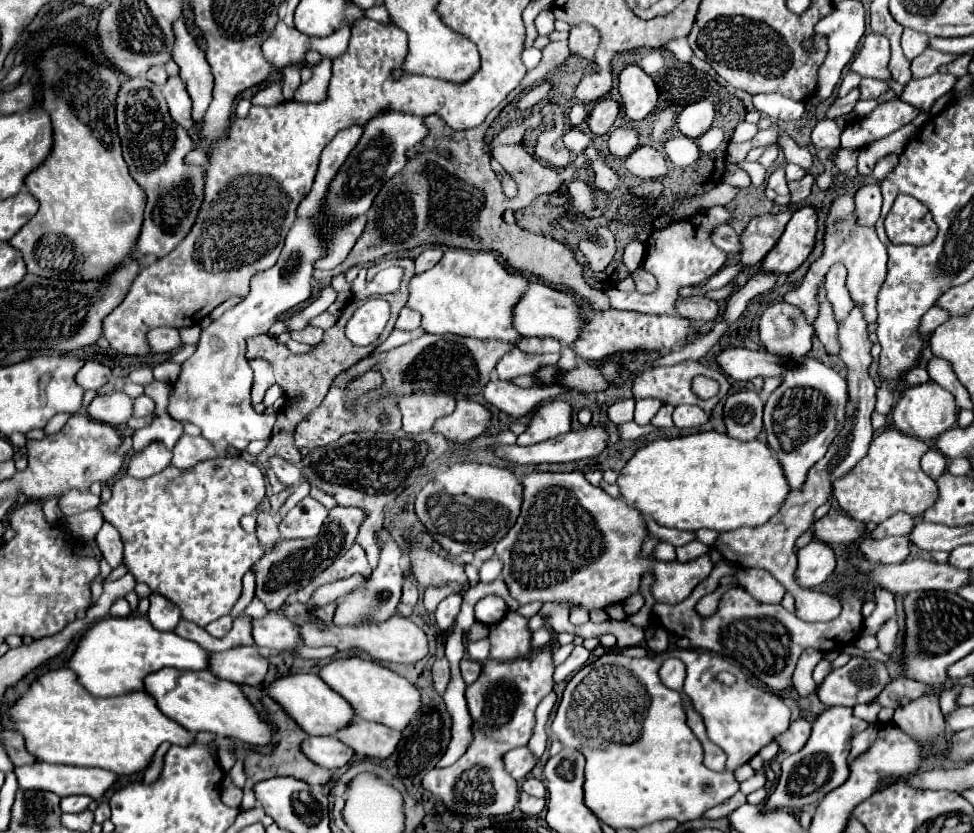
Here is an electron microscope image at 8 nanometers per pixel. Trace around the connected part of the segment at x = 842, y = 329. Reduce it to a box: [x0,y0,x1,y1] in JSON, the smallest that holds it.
[716,304,876,622]

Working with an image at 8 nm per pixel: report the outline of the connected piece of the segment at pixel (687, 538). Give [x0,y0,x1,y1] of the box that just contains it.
[648,522,696,546]

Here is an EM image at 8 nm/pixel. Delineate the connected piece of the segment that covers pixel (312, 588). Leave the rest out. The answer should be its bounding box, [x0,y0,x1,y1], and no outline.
[296,544,372,604]

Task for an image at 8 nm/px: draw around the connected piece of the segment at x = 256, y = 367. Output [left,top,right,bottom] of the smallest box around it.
[250,358,274,404]

